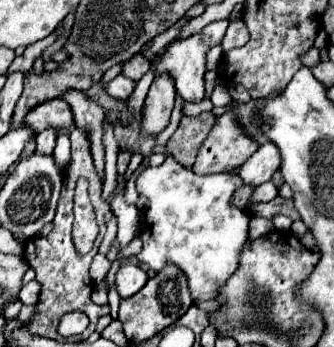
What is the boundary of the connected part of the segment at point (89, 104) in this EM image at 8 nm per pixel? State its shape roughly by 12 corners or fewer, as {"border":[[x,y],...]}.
{"border":[[77,90],[65,94],[75,126],[87,132],[105,180],[105,110]]}

